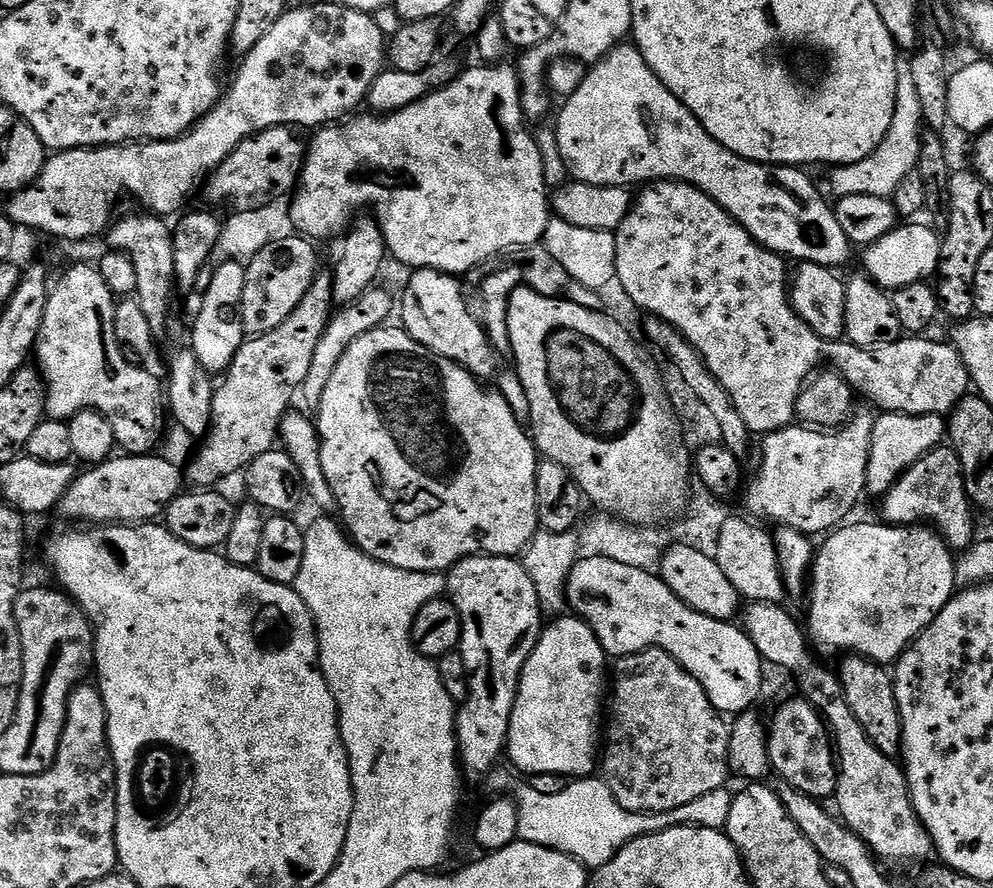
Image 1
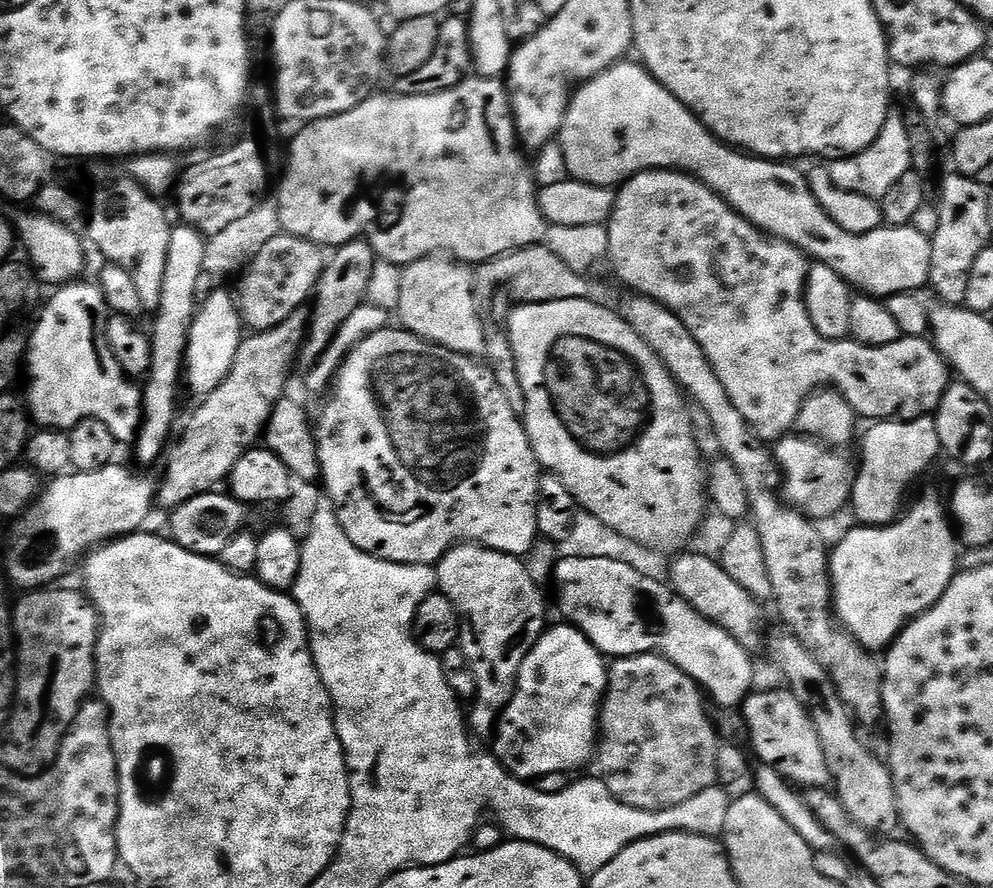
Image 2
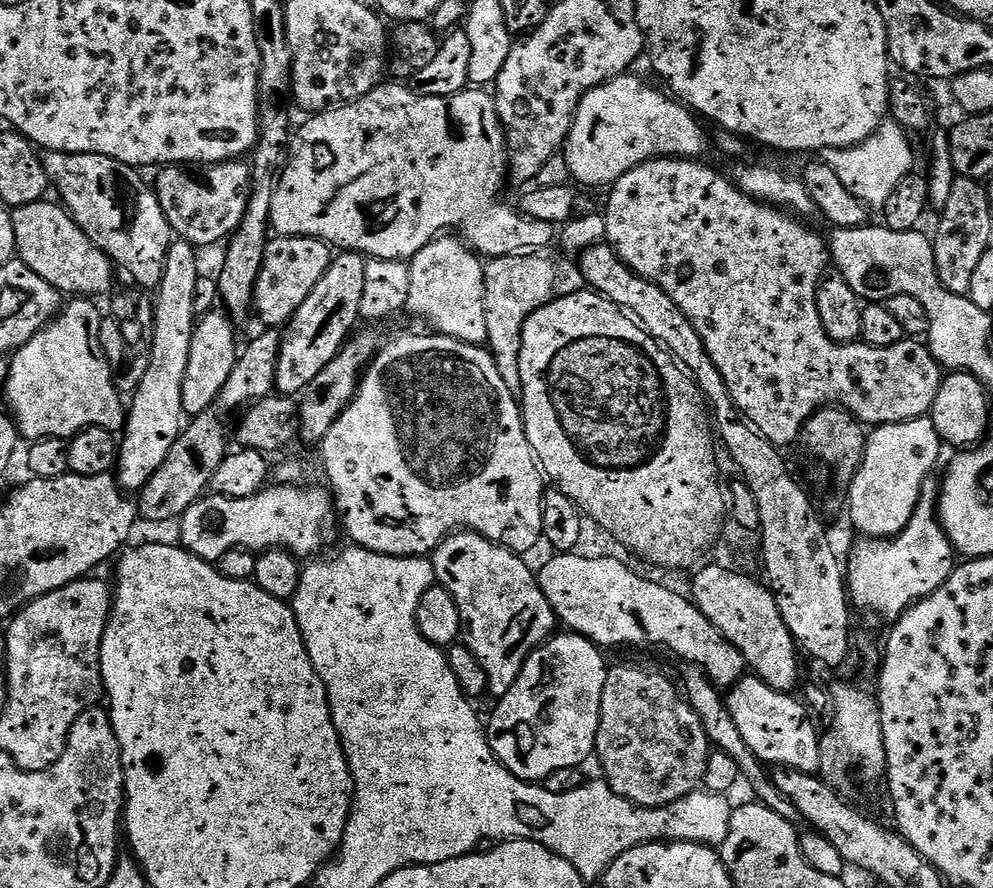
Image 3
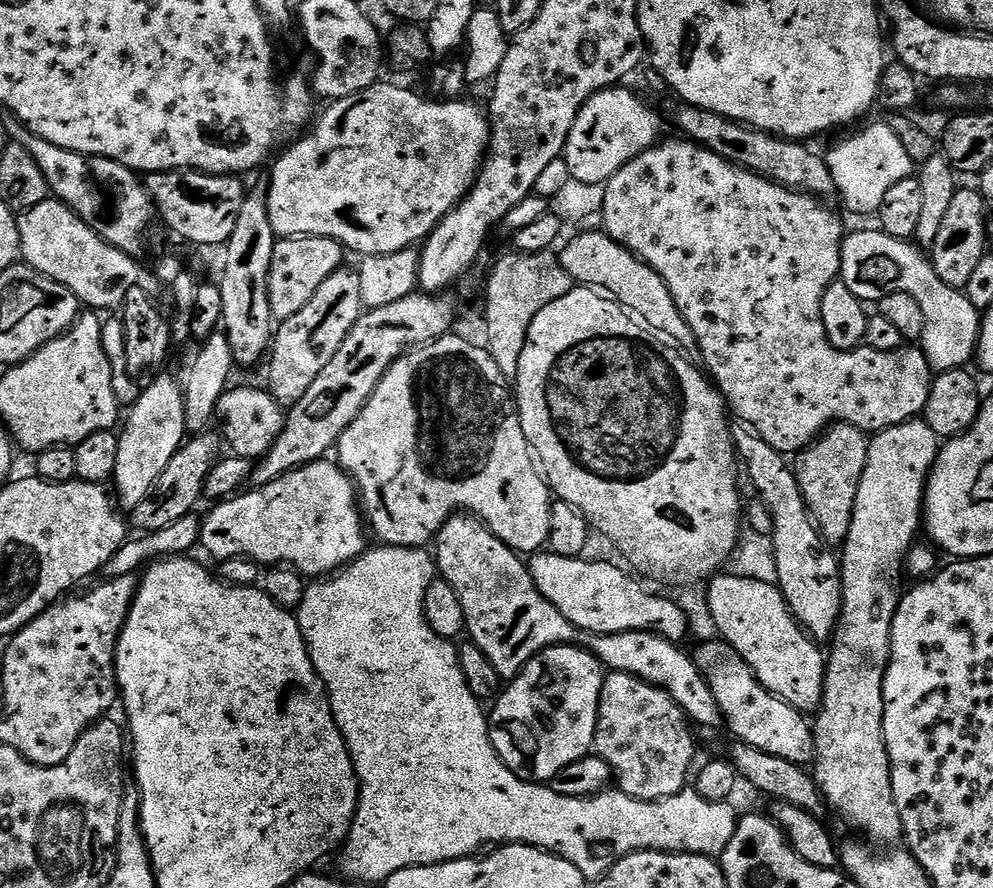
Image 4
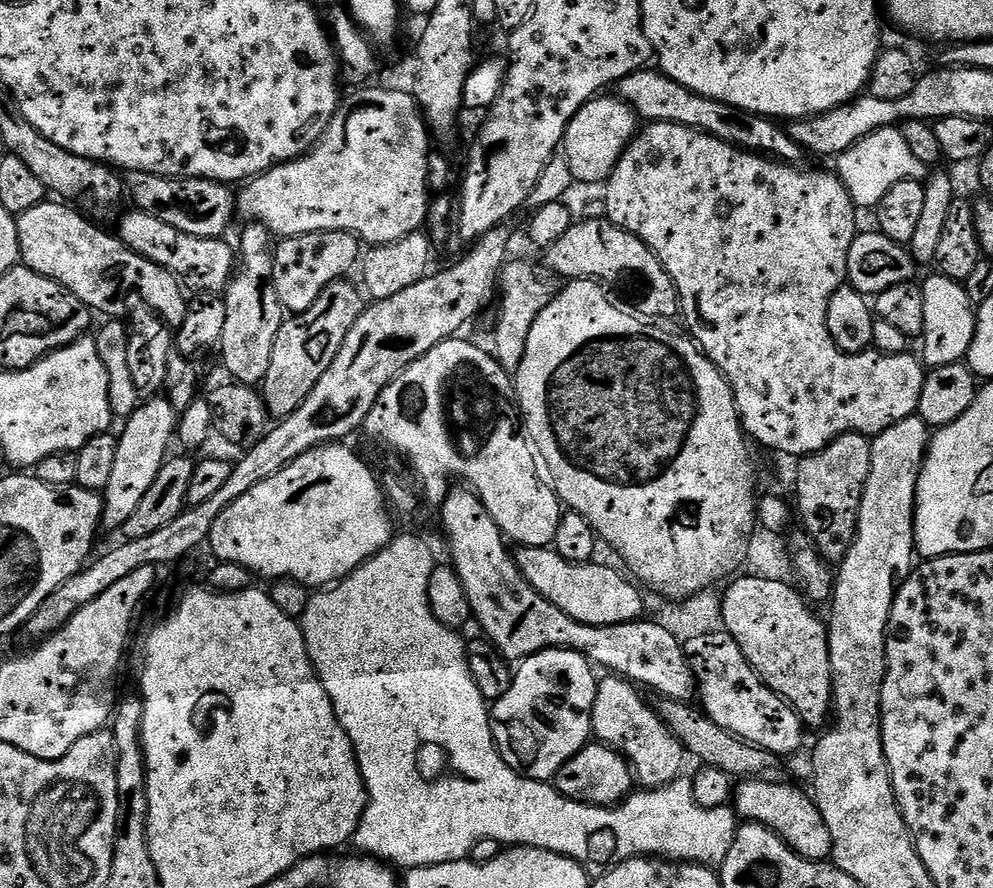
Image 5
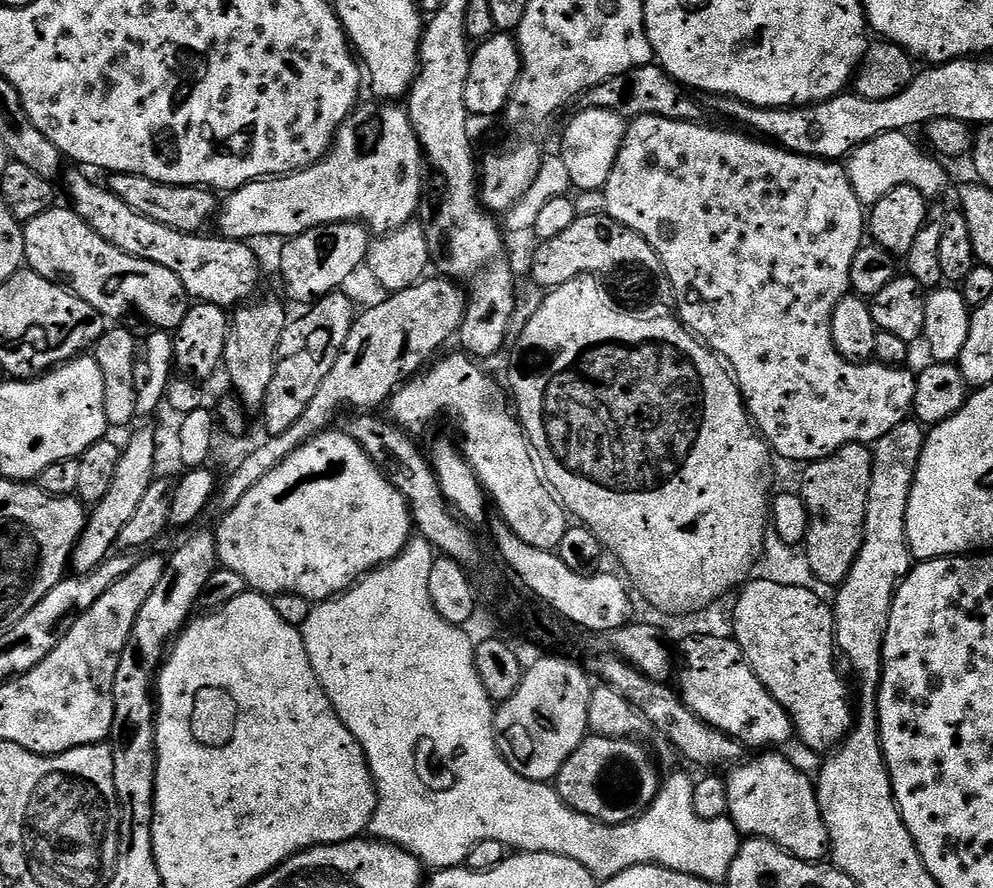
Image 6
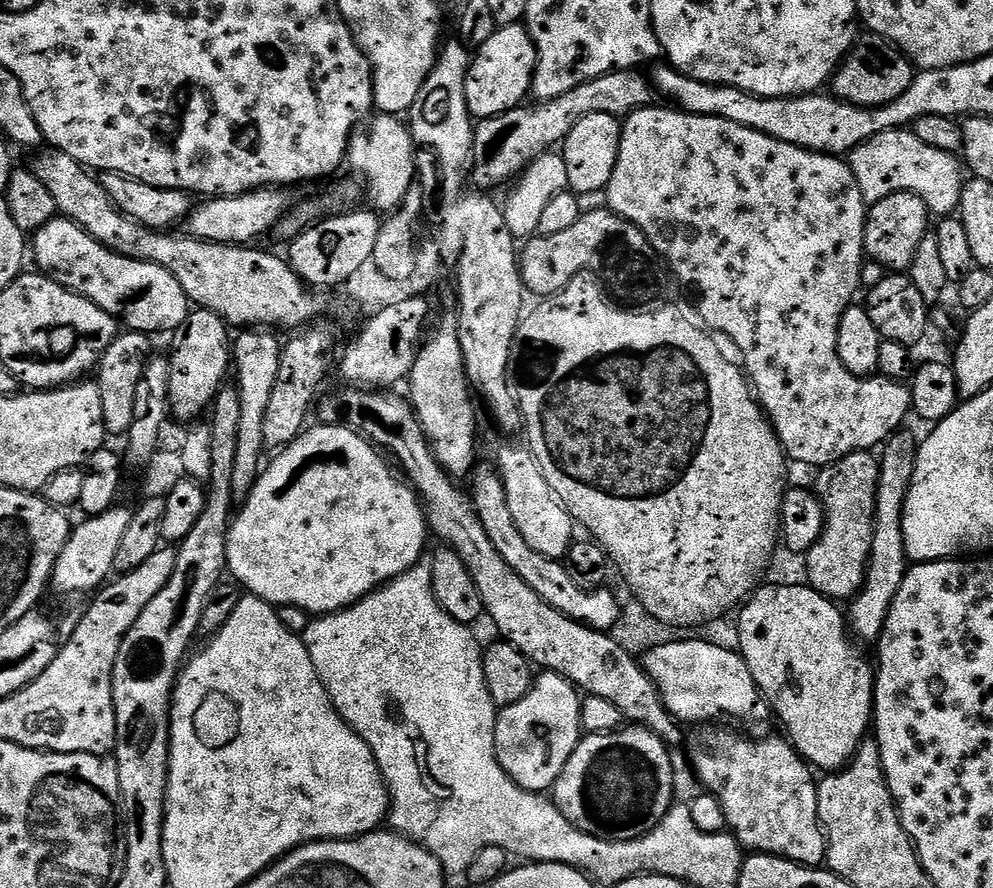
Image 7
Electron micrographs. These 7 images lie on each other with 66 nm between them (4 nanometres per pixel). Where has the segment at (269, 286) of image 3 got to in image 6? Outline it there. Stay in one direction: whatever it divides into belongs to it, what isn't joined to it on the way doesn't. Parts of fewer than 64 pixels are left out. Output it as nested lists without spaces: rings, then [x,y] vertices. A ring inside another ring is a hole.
[[[355,222],[319,224],[317,228],[307,228],[302,234],[291,237],[280,252],[280,276],[289,298],[307,305],[340,290],[345,279],[365,265],[369,243],[368,229]]]

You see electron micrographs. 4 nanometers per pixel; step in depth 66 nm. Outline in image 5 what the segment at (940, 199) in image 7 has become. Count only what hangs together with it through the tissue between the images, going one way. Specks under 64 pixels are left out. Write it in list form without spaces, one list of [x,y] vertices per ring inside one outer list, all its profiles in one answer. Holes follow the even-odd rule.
[[[899,127],[878,130],[862,138],[862,142],[852,147],[851,152],[843,152],[835,161],[835,171],[857,209],[875,209],[876,205],[882,202],[882,198],[886,198],[886,190],[890,190],[890,186],[898,186],[898,182],[925,179],[926,167],[924,168],[923,162],[912,153],[907,138],[900,131]]]

